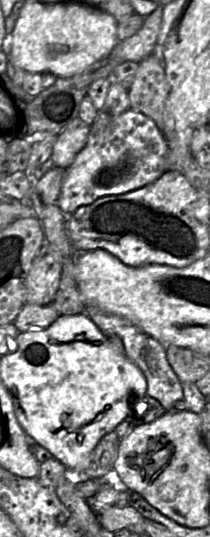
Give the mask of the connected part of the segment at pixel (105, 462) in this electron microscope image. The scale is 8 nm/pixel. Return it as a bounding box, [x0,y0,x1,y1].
[73,431,120,482]

